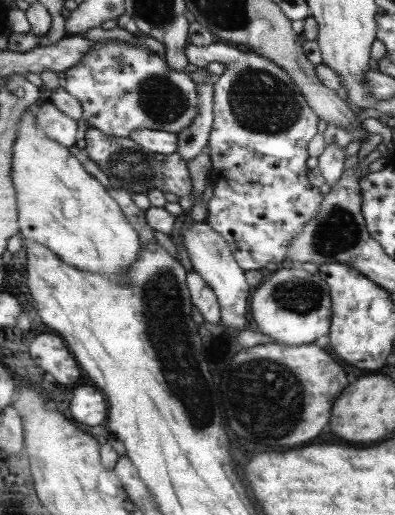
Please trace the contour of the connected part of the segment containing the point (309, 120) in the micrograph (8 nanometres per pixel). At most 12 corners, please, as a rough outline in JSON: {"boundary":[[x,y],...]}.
{"boundary":[[219,40],[204,222],[244,271],[322,209],[318,117],[274,60]]}

